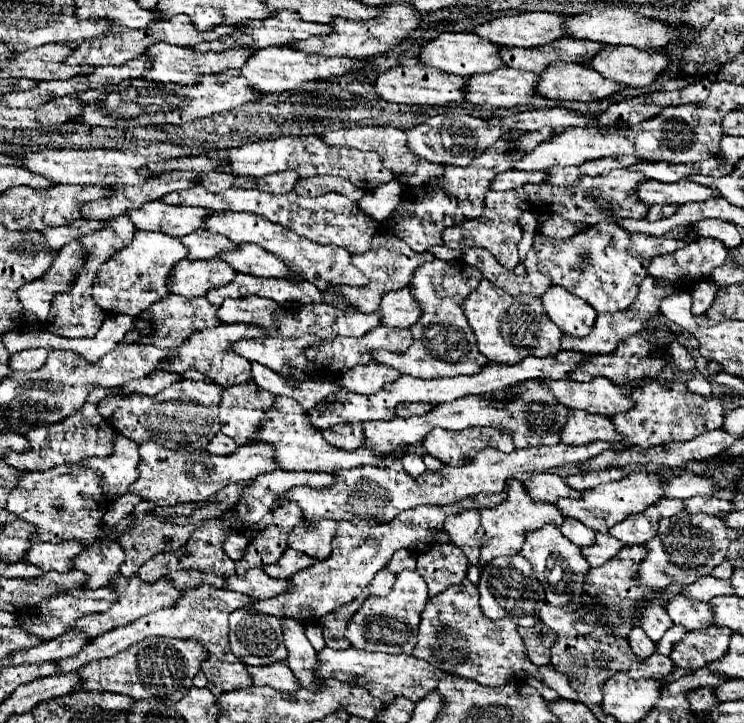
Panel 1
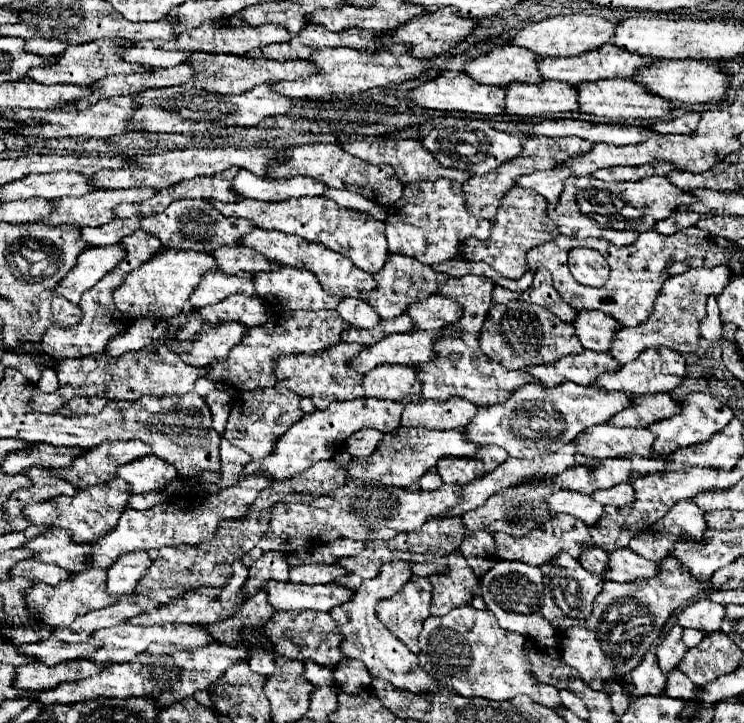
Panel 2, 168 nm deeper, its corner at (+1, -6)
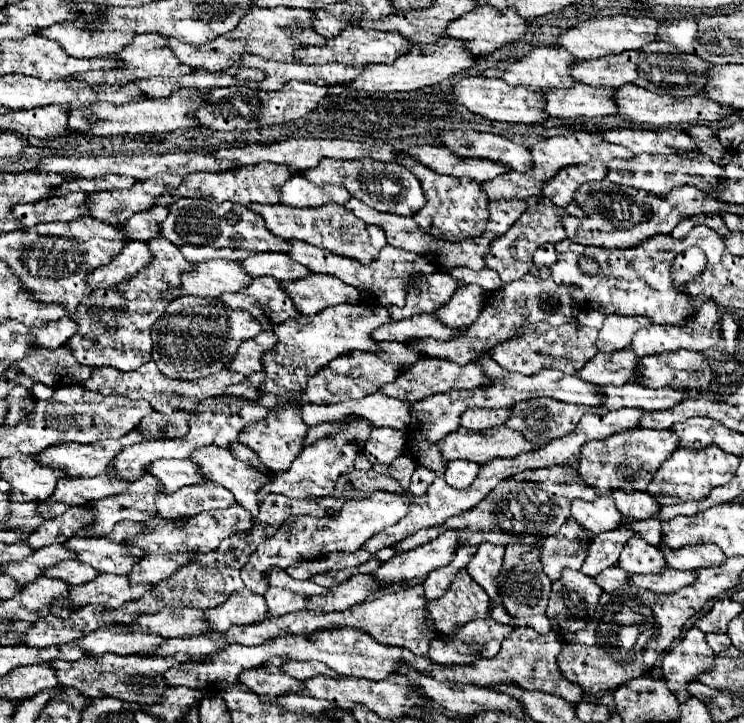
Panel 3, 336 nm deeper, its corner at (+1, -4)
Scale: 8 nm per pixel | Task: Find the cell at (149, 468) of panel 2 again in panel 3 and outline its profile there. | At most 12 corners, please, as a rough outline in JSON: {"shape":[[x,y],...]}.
{"shape":[[192,459],[154,461],[148,473],[168,493],[206,481]]}

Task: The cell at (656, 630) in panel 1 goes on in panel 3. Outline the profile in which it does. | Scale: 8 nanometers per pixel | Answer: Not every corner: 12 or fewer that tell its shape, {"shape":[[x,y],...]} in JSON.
{"shape":[[692,627],[662,669],[680,703],[688,685],[712,669],[716,653],[706,635]]}

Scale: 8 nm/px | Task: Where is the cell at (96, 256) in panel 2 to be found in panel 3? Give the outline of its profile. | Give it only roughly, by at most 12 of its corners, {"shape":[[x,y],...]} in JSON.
{"shape":[[130,241],[88,277],[92,289],[114,287],[152,261],[148,245]]}

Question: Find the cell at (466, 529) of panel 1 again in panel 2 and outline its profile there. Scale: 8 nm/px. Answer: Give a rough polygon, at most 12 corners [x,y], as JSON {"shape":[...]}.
{"shape":[[474,531],[460,553],[478,577],[498,561],[494,539]]}

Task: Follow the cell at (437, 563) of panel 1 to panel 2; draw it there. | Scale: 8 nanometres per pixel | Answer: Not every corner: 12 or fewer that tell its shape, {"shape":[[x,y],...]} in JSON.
{"shape":[[454,551],[432,583],[430,615],[470,603],[478,577]]}

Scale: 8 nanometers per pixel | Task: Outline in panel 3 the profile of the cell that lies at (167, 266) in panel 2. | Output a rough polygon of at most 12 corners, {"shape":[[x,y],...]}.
{"shape":[[212,259],[182,275],[172,297],[218,299],[252,283],[240,261]]}

